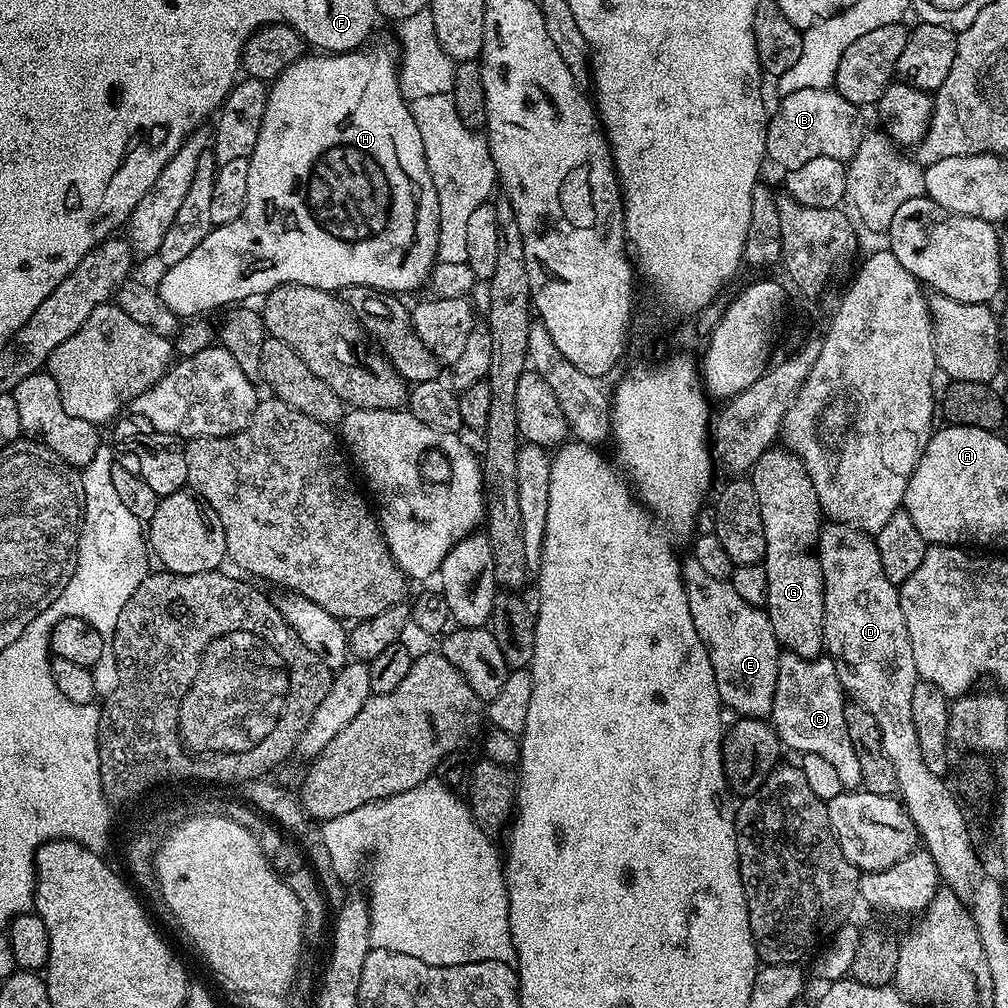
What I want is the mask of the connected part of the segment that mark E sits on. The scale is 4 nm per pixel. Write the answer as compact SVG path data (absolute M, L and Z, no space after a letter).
M691 554L683 557L682 571L686 602L690 602L690 618L694 618L694 630L698 630L698 638L702 638L710 654L721 705L725 709L733 708L740 718L771 717L782 649L770 626L767 611L755 608L750 602L742 602L731 579L706 574L698 558Z

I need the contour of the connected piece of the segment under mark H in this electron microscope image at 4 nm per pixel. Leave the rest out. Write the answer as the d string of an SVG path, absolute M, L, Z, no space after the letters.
M364 46L364 47L361 47L361 48L360 48L360 49L359 49L359 50L353 50L353 51L351 51L351 52L337 52L337 53L335 53L335 54L312 54L312 55L316 55L316 56L311 56L311 54L305 54L305 55L303 55L303 56L301 56L301 57L300 57L300 59L299 59L299 60L296 60L296 61L295 61L295 62L294 62L294 63L292 63L292 65L291 65L291 66L289 66L289 67L288 67L288 68L287 68L287 69L286 69L286 70L282 70L282 74L281 74L281 75L280 75L280 77L279 77L279 78L278 78L278 79L276 79L276 80L273 80L273 81L271 81L271 84L270 84L270 87L269 87L269 89L268 89L268 101L267 101L267 102L266 102L266 114L265 114L265 115L264 115L264 117L263 117L263 118L262 118L262 130L261 130L261 131L260 131L260 133L259 133L259 134L258 134L258 142L257 142L257 143L256 143L256 145L255 145L255 146L254 146L254 150L253 150L253 151L252 151L252 155L251 155L251 156L249 156L249 157L247 157L247 162L248 162L248 173L247 173L247 174L246 174L246 206L245 206L245 207L244 207L244 209L243 209L243 210L242 210L242 214L241 214L241 215L240 215L240 216L239 216L239 217L238 217L238 218L234 218L234 222L226 222L226 223L225 223L225 224L218 224L218 225L215 225L215 227L213 227L213 230L212 230L212 232L211 232L211 233L210 233L210 234L206 234L206 238L202 238L202 242L198 242L198 246L194 246L194 250L190 250L190 254L186 254L186 258L182 258L182 262L174 262L174 266L170 266L170 267L169 267L169 268L164 268L164 269L163 269L163 271L161 271L161 273L162 273L162 274L161 274L161 276L160 276L160 286L159 286L159 285L158 285L158 293L159 293L159 298L160 298L160 300L161 300L161 301L162 301L162 302L163 302L163 303L164 303L164 304L165 304L165 306L167 306L167 307L168 307L168 308L169 308L169 310L170 310L170 311L172 311L172 312L173 312L173 314L174 314L174 315L176 315L176 317L179 317L179 318L196 318L196 317L199 317L199 316L200 316L200 315L201 315L201 314L208 314L208 313L204 313L204 312L212 312L212 311L214 311L214 310L215 310L215 308L220 308L220 309L219 309L219 310L224 310L224 309L227 309L227 308L228 308L228 307L229 307L229 306L236 306L236 305L239 305L239 304L240 304L240 303L241 303L241 302L248 302L248 301L251 301L251 300L248 300L248 299L250 299L250 298L251 298L251 296L257 296L257 298L260 298L260 297L263 297L263 296L264 296L264 295L265 295L265 294L267 294L267 293L269 293L269 292L272 292L272 291L273 291L273 290L275 290L275 288L281 288L281 286L283 286L283 284L301 284L301 285L302 285L302 286L314 286L314 287L315 287L315 288L317 288L317 289L318 289L318 290L322 290L322 291L323 291L323 292L331 292L331 293L333 293L333 294L336 294L336 293L339 293L339 292L340 292L340 291L341 291L341 290L343 290L343 289L346 289L346 288L353 288L353 287L354 287L354 286L366 286L366 287L367 287L367 288L370 288L370 289L373 289L373 290L375 290L375 291L377 291L377 292L390 292L390 293L393 293L393 294L405 294L405 293L404 293L404 292L412 292L412 291L414 291L414 290L415 290L415 288L420 288L420 287L421 287L421 288L422 288L422 289L423 289L423 288L424 288L424 287L425 287L425 285L427 285L427 282L428 282L428 275L429 275L429 274L430 274L430 273L432 273L432 266L433 266L433 264L435 264L435 263L436 263L436 261L437 261L437 259L438 259L438 257L437 257L437 255L436 255L436 247L437 247L437 246L438 246L438 230L439 230L439 229L440 229L440 211L439 211L439 210L438 210L438 194L437 194L437 193L436 193L436 187L435 187L435 186L434 186L434 182L433 182L433 181L432 181L432 179L431 179L431 178L430 178L430 170L429 170L429 169L428 169L428 167L427 167L427 166L426 166L426 154L425 154L425 153L424 153L424 147L423 147L423 146L422 146L422 134L418 134L418 126L417 126L417 125L416 125L416 123L415 123L415 122L414 122L414 118L413 118L413 117L412 117L412 109L411 109L411 107L410 107L410 104L409 104L409 101L406 101L406 100L404 100L404 99L403 99L403 98L402 98L402 94L401 94L401 93L400 93L400 77L399 77L399 75L398 75L398 60L397 60L397 57L396 57L396 56L395 56L395 55L394 55L394 52L393 52L393 49L392 49L392 52L391 52L391 50L390 50L390 49L388 49L388 48L368 48L368 47L369 47L369 46Z

